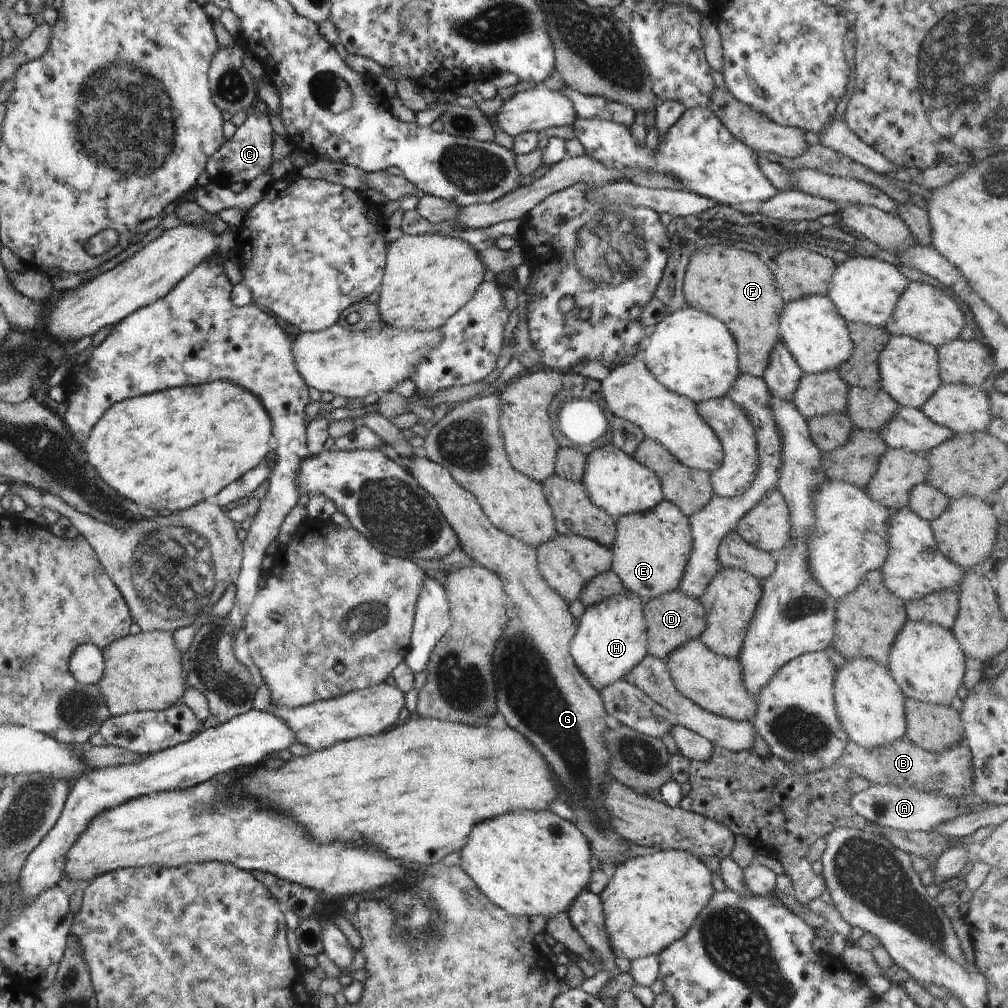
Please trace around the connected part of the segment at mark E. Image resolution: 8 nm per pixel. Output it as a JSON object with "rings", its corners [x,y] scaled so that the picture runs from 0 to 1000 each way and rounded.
{"rings":[[[657,495],[648,506],[621,510],[611,517],[611,536],[606,544],[607,564],[622,585],[633,590],[638,600],[661,587],[671,586],[687,548],[684,514],[673,502]]]}

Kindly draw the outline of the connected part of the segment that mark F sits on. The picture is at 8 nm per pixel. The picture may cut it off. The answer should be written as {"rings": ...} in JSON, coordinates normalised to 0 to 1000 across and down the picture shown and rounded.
{"rings":[[[716,241],[698,244],[687,252],[681,264],[678,293],[683,304],[708,313],[724,326],[732,346],[735,371],[756,374],[764,349],[775,339],[773,317],[779,302],[761,259]]]}

